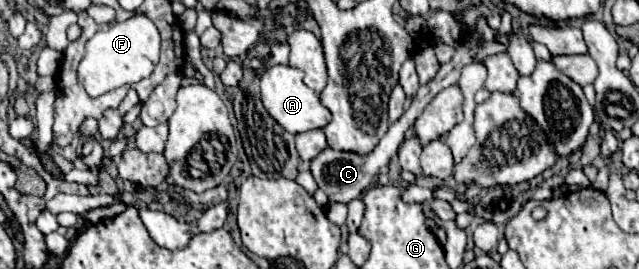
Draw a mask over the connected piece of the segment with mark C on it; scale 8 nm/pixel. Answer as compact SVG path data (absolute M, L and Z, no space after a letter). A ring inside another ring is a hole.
M468 40L466 44L458 46L456 48L456 54L452 56L452 60L448 64L442 64L436 78L424 86L420 86L416 98L412 100L410 108L402 114L402 118L394 124L390 124L388 132L384 134L384 138L378 142L378 146L368 152L368 154L356 154L356 152L344 152L344 150L332 150L332 148L326 148L322 150L314 160L312 160L312 176L314 180L318 182L320 190L326 192L328 200L330 202L342 202L342 204L348 204L350 200L354 198L360 198L360 194L370 188L376 180L376 174L388 166L388 162L396 156L400 144L404 142L404 136L408 132L408 128L414 124L414 120L422 114L422 110L426 108L426 104L444 88L452 86L452 84L458 84L458 78L460 78L460 70L462 66L466 64L472 64L472 62L480 62L480 60L486 60L488 56L494 56L494 54L500 54L500 52L506 52L506 44L502 42L484 42L484 40Z

